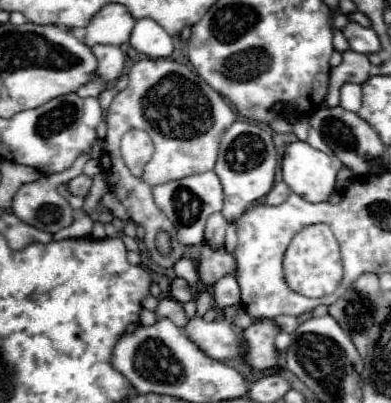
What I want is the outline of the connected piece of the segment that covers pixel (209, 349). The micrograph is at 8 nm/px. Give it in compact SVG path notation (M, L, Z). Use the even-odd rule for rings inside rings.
M194 316L184 326L184 334L214 360L228 360L242 354L242 338L228 320L204 322Z

